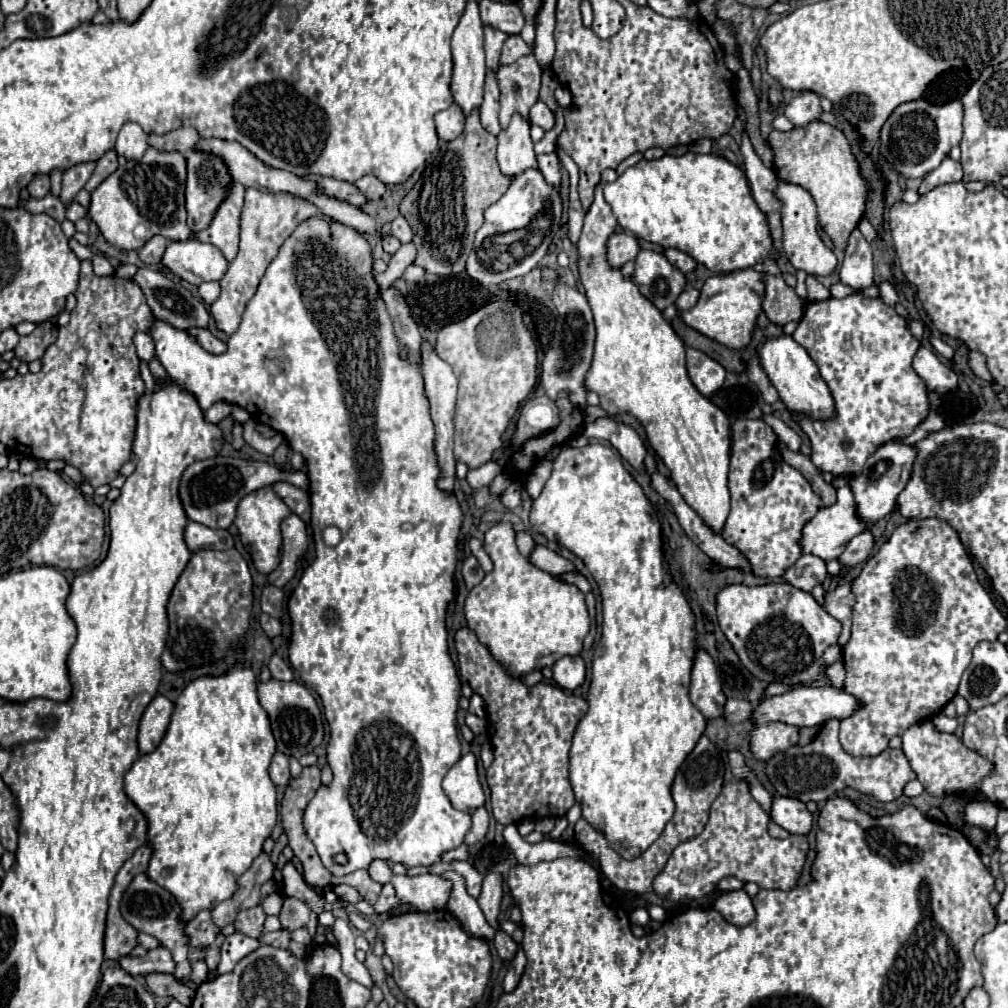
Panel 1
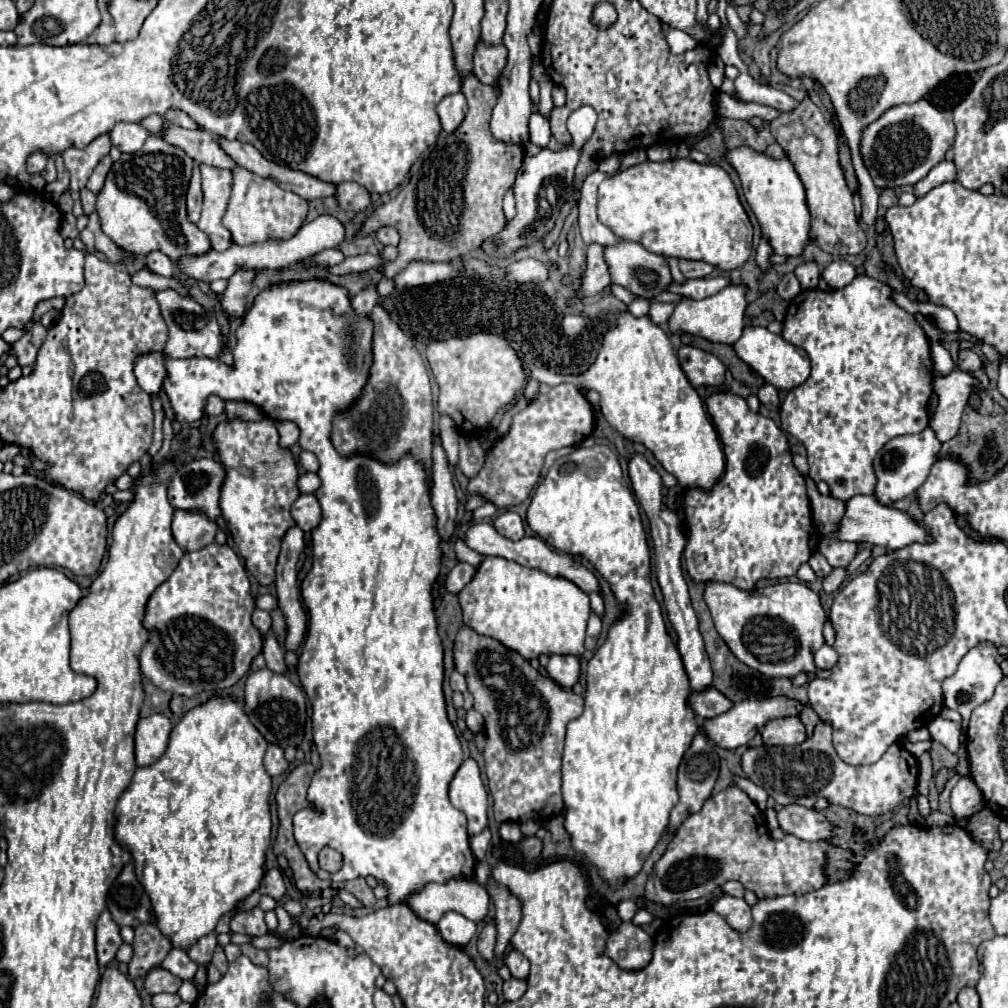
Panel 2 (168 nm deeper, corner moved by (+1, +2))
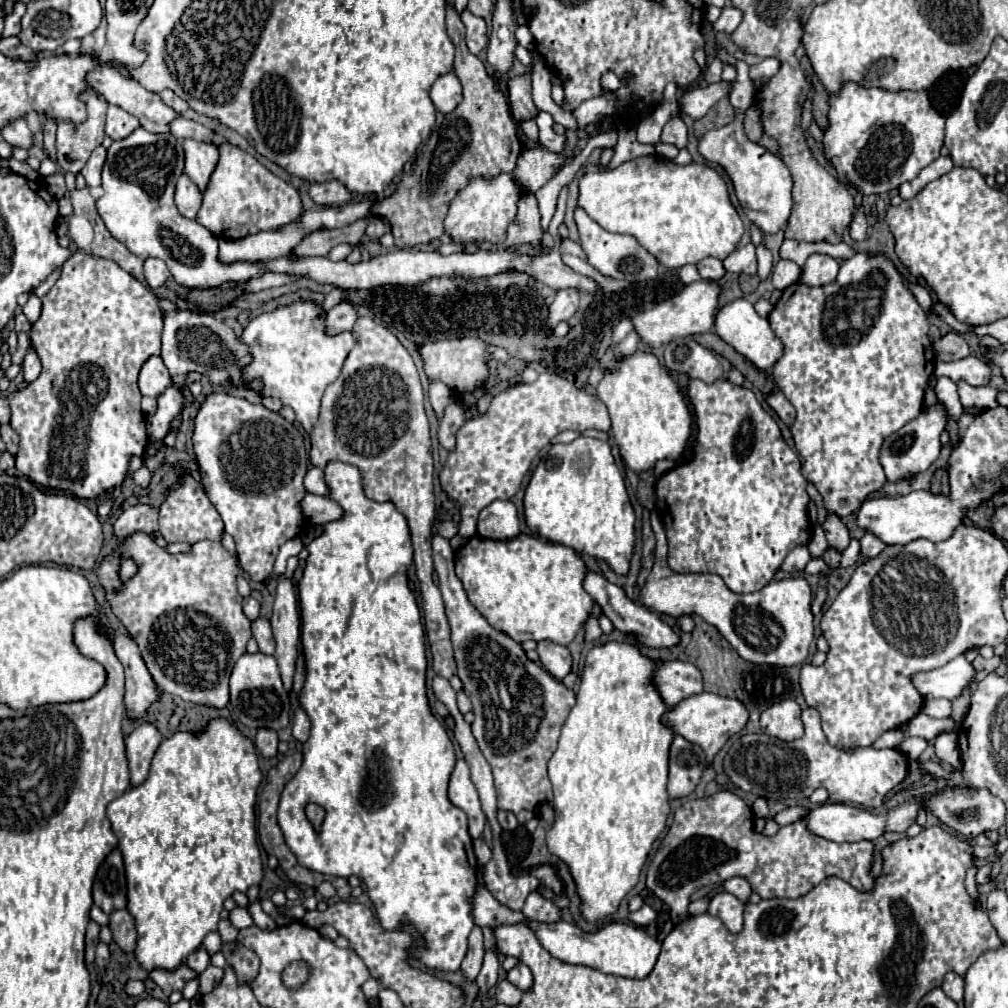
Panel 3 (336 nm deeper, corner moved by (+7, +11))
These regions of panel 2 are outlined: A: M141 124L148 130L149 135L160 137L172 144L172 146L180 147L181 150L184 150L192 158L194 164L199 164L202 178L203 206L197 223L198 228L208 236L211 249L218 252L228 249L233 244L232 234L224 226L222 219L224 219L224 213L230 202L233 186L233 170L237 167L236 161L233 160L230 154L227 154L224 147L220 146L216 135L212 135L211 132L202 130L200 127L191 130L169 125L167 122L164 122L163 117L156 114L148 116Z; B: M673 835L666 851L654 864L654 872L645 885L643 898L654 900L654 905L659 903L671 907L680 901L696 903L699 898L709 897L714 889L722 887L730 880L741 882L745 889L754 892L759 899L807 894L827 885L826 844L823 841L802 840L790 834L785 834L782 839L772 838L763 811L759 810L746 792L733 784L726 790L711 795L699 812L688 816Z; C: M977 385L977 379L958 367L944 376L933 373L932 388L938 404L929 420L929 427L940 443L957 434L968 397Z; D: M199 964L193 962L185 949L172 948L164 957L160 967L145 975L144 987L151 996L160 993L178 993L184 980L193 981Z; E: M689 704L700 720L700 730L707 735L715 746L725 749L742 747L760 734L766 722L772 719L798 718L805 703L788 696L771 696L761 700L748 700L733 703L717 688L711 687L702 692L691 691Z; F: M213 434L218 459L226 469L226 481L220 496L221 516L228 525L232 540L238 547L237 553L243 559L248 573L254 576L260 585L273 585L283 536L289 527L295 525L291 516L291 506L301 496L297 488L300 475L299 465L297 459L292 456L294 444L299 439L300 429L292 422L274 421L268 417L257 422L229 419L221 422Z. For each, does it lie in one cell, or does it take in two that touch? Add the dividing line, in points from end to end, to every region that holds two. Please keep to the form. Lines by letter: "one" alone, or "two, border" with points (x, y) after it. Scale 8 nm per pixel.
A: two, border (199, 164), (214, 165), (232, 171)
B: one
C: one
D: two, border (160, 967), (167, 969), (183, 980)
E: two, border (733, 703), (726, 712), (709, 719), (700, 720)
F: two, border (275, 421), (278, 443), (282, 447), (292, 450)

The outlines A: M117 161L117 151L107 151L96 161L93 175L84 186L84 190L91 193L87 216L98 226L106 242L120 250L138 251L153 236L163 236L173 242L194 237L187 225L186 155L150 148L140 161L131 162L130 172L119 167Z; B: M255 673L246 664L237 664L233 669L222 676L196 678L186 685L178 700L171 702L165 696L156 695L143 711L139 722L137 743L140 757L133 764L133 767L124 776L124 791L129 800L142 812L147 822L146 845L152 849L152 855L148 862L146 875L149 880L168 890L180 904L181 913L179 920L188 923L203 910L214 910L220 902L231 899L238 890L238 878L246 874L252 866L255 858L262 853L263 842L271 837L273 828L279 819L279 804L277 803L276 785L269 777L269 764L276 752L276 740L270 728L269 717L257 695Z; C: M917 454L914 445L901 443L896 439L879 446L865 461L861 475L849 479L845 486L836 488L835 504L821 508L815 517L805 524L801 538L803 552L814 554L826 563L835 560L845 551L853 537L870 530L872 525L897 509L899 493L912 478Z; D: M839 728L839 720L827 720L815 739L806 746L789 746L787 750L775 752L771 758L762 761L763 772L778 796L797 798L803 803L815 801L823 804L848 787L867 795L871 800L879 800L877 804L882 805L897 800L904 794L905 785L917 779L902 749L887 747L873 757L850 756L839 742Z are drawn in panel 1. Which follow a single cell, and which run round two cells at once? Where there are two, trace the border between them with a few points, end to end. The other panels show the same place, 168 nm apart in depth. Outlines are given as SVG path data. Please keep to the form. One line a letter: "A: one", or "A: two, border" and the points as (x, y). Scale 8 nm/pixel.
A: two, border (118, 166), (104, 180), (91, 193)
B: two, border (174, 702), (164, 735), (152, 751), (140, 755)
C: two, border (849, 483), (856, 505), (856, 513), (871, 525)
D: one

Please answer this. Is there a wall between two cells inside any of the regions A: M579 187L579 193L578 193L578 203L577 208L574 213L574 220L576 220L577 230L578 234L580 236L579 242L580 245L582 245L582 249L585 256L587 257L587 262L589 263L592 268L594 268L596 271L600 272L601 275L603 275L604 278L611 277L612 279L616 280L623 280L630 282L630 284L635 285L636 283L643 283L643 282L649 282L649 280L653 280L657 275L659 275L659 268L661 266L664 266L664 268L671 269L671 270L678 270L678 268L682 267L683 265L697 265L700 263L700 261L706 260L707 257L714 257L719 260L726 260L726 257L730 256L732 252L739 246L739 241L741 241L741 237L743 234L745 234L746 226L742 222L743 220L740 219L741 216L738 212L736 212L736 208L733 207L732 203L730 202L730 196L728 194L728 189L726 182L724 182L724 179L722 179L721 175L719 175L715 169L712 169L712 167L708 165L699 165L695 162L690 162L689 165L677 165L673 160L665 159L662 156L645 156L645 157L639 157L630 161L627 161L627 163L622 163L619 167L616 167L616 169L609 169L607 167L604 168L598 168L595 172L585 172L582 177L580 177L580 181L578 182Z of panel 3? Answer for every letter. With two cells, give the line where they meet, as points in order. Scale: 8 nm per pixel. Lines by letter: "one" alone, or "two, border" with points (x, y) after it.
A: two, border (577, 208), (580, 207), (591, 218), (611, 232), (630, 234), (655, 258), (660, 266)

